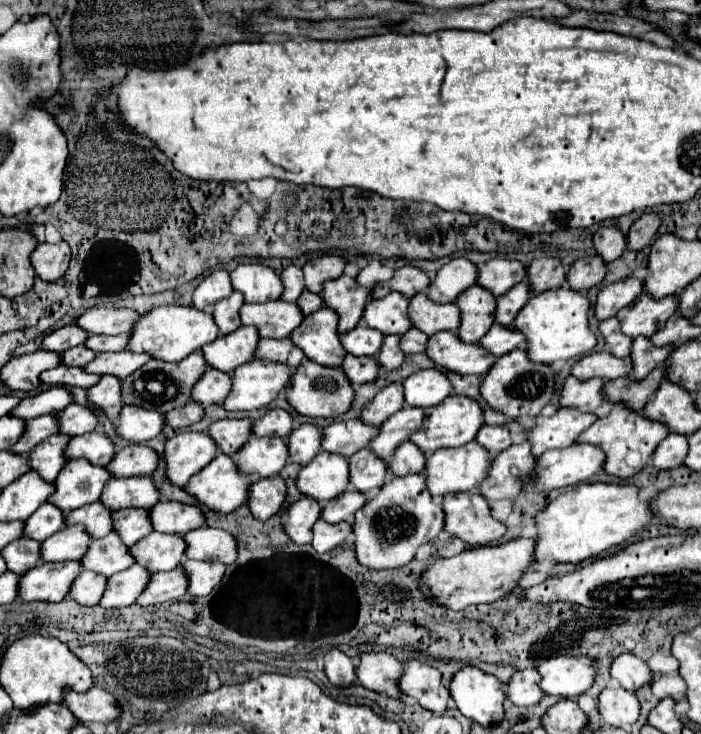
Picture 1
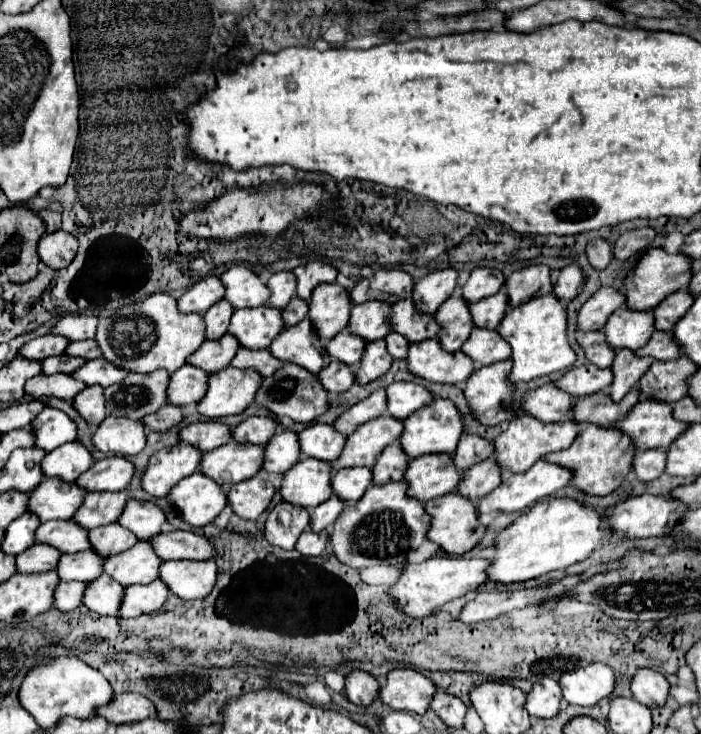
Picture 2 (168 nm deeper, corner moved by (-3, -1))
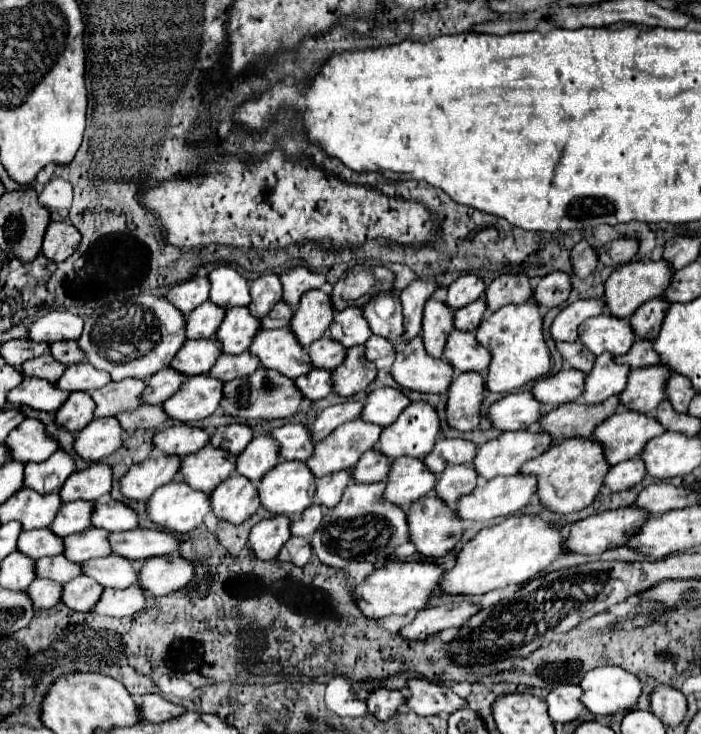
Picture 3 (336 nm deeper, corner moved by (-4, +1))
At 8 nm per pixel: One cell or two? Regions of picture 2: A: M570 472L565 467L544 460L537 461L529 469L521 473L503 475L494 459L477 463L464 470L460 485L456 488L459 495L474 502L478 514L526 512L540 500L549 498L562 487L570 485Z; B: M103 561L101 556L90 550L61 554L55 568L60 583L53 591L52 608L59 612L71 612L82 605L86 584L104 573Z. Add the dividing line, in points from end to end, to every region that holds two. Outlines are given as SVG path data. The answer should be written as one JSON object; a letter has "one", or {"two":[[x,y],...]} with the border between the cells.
{"A":{"two":[[503,475],[494,489],[474,502]]},"B":{"two":[[60,581],[78,580],[86,583]]}}

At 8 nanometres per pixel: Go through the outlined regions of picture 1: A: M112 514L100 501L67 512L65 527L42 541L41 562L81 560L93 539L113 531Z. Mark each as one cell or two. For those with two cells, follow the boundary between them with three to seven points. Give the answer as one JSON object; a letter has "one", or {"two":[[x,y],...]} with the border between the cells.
{"A":{"two":[[65,527],[72,524],[80,524],[93,538]]}}

